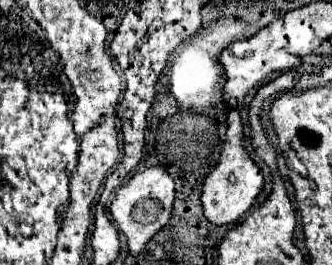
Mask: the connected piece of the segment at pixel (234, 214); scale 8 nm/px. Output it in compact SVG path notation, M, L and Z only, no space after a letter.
M230 124L230 128L226 130L220 162L206 176L202 186L202 206L206 218L214 224L236 224L254 206L262 188L264 188L264 174L244 146L242 124Z

